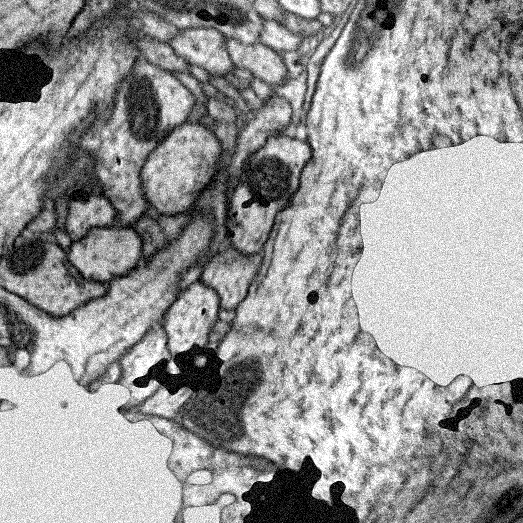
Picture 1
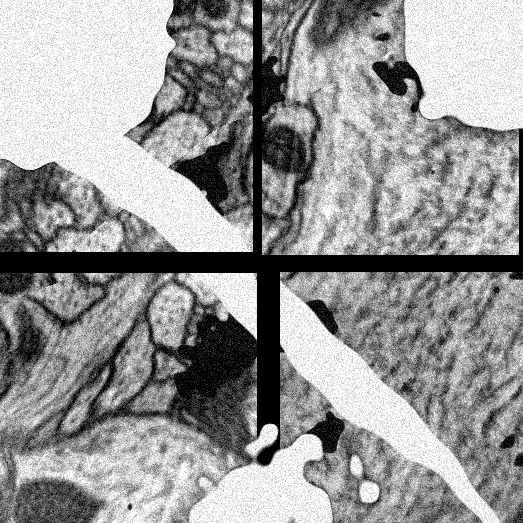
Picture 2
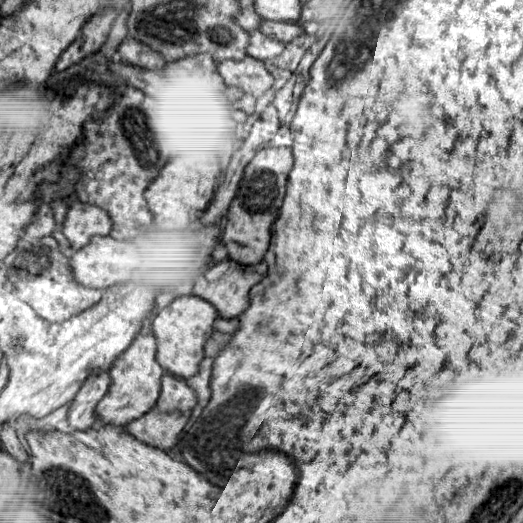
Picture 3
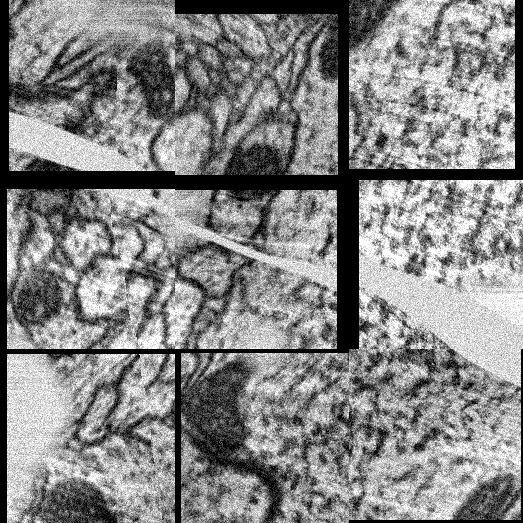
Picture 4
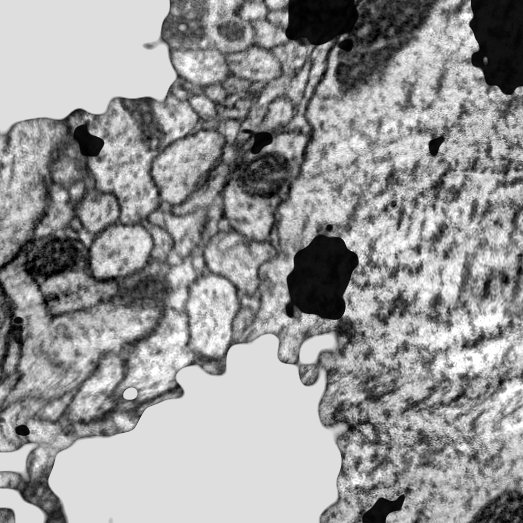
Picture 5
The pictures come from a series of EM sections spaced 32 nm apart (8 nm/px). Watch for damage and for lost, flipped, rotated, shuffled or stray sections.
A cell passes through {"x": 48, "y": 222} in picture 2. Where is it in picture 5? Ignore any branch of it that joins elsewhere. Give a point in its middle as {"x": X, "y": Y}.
{"x": 95, "y": 212}

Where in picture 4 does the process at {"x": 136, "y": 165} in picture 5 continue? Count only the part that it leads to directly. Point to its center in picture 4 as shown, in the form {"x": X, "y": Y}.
{"x": 139, "y": 84}

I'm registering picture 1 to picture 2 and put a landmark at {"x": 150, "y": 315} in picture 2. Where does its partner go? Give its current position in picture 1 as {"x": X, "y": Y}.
{"x": 168, "y": 322}

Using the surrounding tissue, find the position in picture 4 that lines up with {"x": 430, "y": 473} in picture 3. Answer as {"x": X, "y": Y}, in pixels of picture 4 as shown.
{"x": 413, "y": 481}

